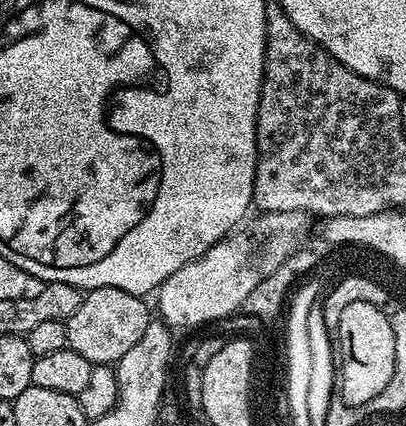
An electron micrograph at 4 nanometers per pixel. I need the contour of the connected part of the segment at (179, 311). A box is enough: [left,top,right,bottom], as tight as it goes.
[158,211,311,328]

